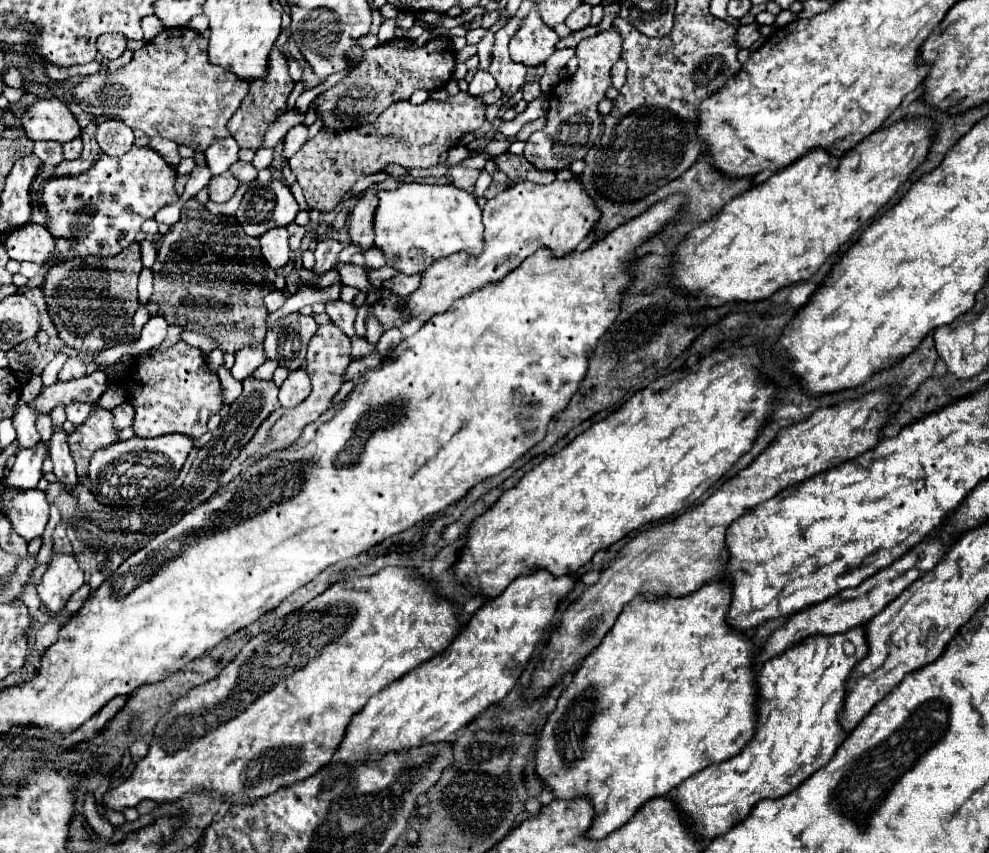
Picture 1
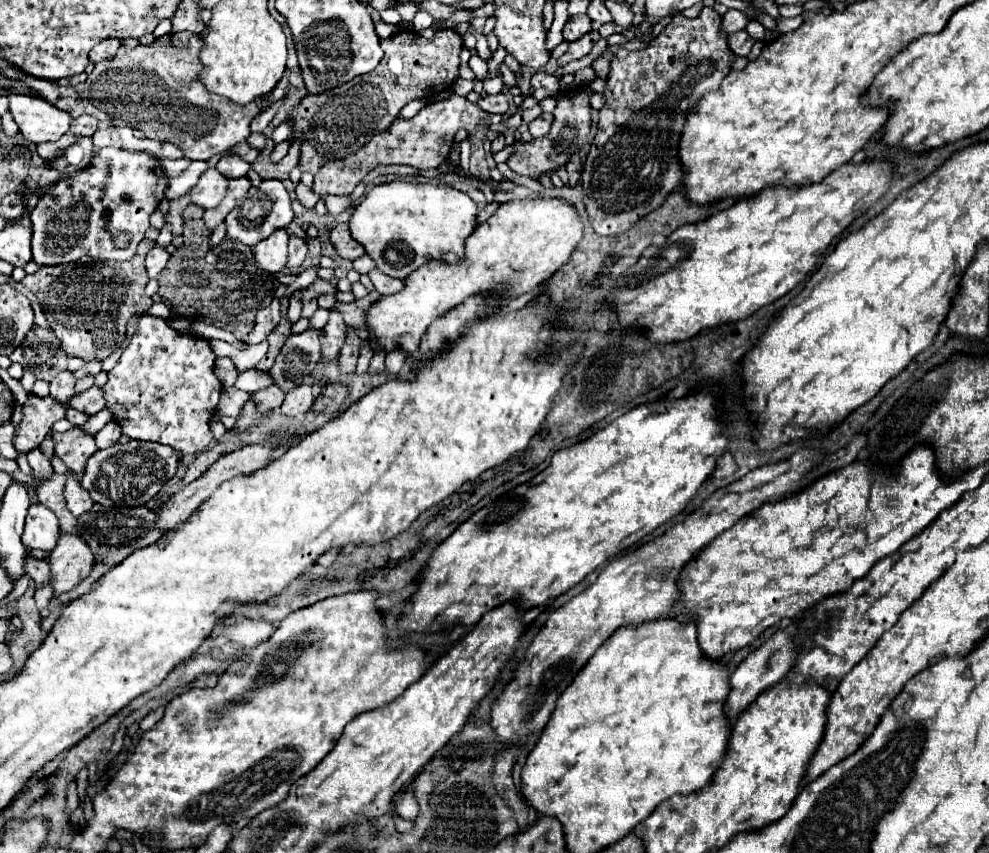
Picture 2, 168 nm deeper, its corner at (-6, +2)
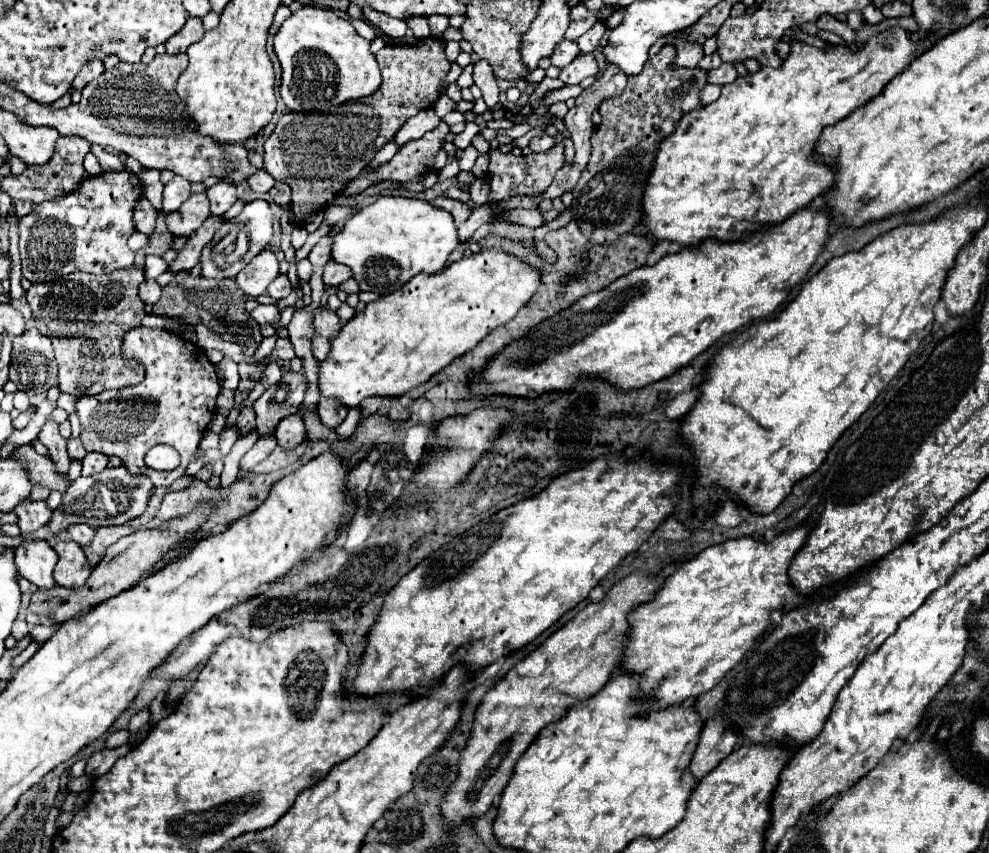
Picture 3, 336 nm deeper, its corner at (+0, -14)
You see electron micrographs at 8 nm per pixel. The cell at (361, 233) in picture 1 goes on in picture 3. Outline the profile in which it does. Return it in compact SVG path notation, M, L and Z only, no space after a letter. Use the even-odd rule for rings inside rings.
M328 260L328 264L324 266L324 274L322 274L322 282L328 288L340 286L344 280L350 278L348 268L344 268L344 264L334 264L334 260Z

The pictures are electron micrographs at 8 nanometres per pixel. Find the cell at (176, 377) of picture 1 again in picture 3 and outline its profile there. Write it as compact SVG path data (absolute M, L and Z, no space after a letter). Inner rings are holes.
M132 328L124 338L124 354L136 356L144 364L146 378L142 384L126 388L124 412L114 412L114 390L104 390L96 396L78 400L76 414L82 424L82 446L86 452L118 456L130 474L148 476L156 488L170 486L184 474L190 456L200 444L202 432L216 412L216 396L220 392L216 368L196 344L182 340L164 328ZM156 444L176 448L182 464L172 472L158 472L144 466L144 454Z

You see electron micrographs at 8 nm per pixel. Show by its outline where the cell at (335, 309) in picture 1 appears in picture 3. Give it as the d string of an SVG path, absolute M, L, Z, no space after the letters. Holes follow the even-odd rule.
M320 400L318 402L318 414L320 414L320 420L322 420L324 426L336 428L344 422L344 418L348 414L348 408L336 404L334 400Z

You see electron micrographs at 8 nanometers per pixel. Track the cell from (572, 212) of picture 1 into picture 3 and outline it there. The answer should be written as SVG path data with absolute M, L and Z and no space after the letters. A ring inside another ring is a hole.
M496 250L464 256L438 274L414 276L400 290L366 304L366 310L356 314L338 336L332 338L330 354L320 362L318 390L324 398L336 398L346 408L360 408L362 400L370 396L402 396L424 384L454 358L472 350L492 328L512 320L512 316L528 304L536 286L540 286L540 274L532 266Z

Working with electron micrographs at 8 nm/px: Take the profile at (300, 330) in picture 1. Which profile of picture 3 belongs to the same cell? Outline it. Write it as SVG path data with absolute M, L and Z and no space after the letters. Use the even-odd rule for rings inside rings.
M286 372L274 388L268 388L256 402L256 430L258 436L274 434L278 422L290 414L300 410L304 398L304 374L302 372Z

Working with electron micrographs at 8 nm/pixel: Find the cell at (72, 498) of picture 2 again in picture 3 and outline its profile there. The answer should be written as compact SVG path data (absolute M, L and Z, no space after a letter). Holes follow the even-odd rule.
M76 524L76 528L70 528L70 536L74 542L78 542L80 546L90 546L92 538L94 538L94 528L86 526L86 524Z

